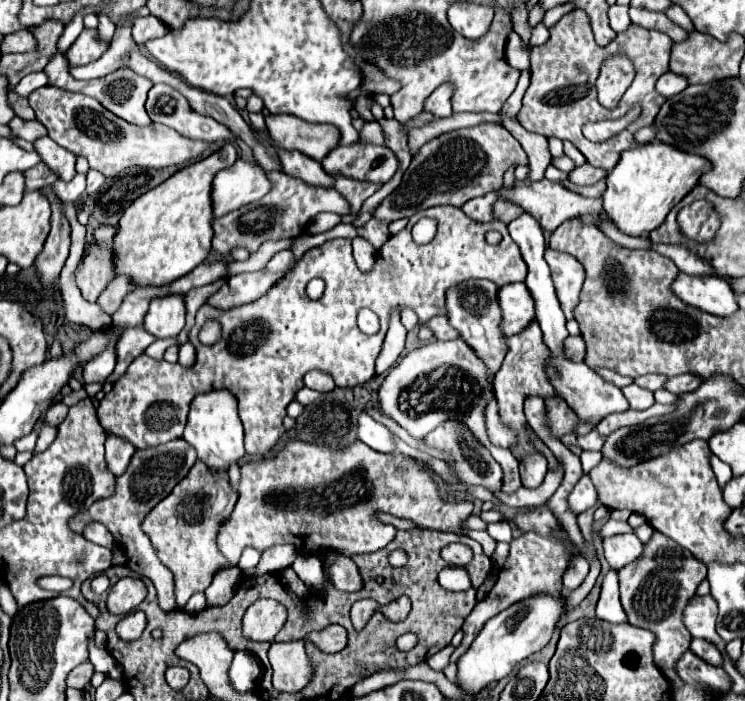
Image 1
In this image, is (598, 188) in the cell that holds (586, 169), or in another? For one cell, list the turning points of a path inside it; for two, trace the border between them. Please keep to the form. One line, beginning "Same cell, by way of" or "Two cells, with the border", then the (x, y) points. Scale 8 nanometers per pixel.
Two cells, with the border (568, 179), (575, 185), (580, 185), (583, 187), (592, 187), (596, 183), (600, 182), (600, 180), (602, 180), (604, 177), (606, 177)

